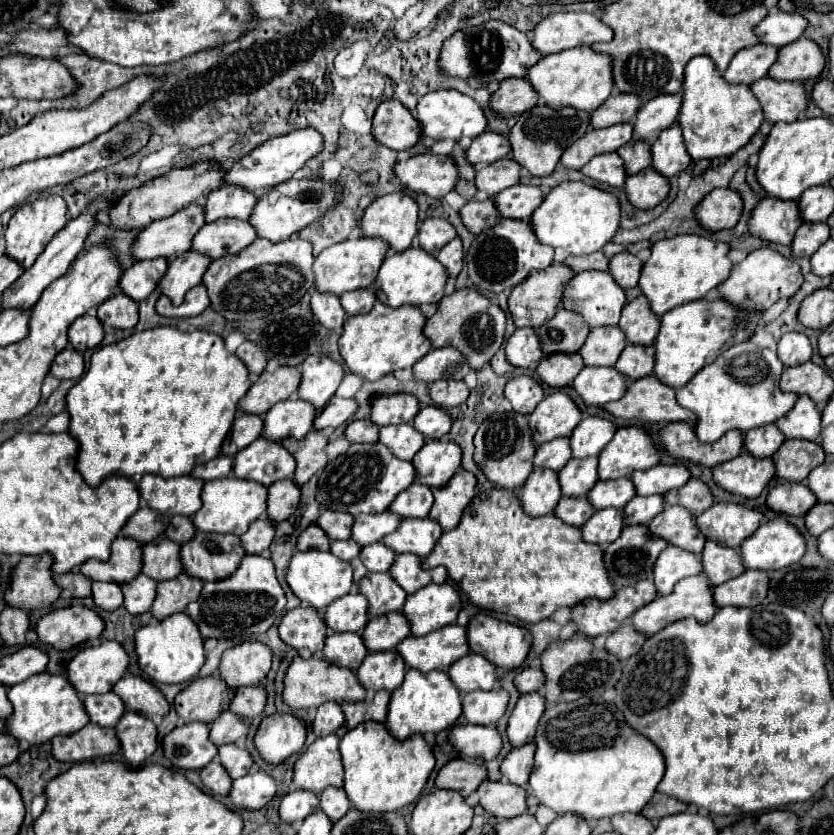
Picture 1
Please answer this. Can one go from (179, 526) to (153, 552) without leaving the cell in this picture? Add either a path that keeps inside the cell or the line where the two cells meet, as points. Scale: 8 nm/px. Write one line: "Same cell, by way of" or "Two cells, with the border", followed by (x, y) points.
Two cells, with the border (163, 536), (166, 536), (168, 539), (170, 539), (170, 541), (174, 541), (174, 543), (179, 543), (181, 546)

